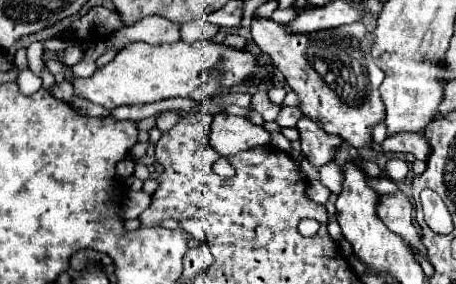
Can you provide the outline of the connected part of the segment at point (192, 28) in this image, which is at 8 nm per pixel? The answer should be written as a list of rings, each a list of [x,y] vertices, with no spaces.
[[[196,19],[188,21],[180,27],[180,39],[186,43],[196,43],[196,41],[208,41],[218,33],[218,27],[208,23],[206,19]]]

